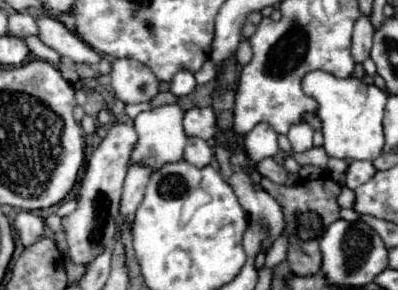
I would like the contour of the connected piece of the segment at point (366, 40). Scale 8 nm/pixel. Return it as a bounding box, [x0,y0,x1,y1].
[352,17,374,63]

